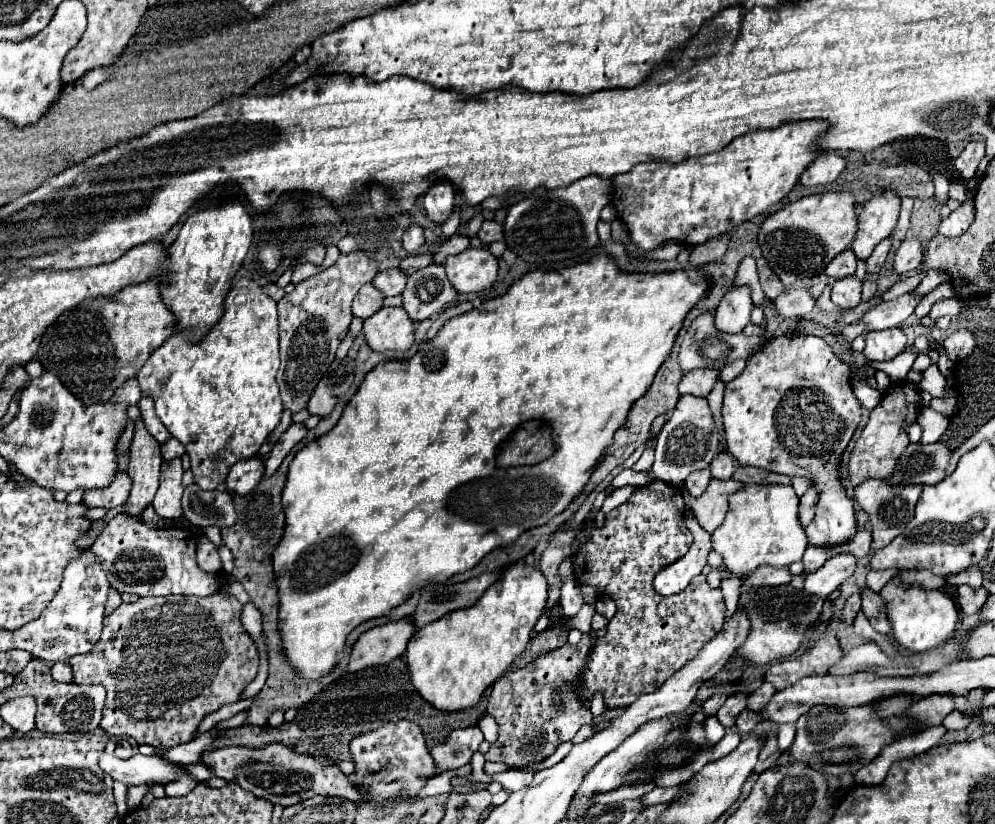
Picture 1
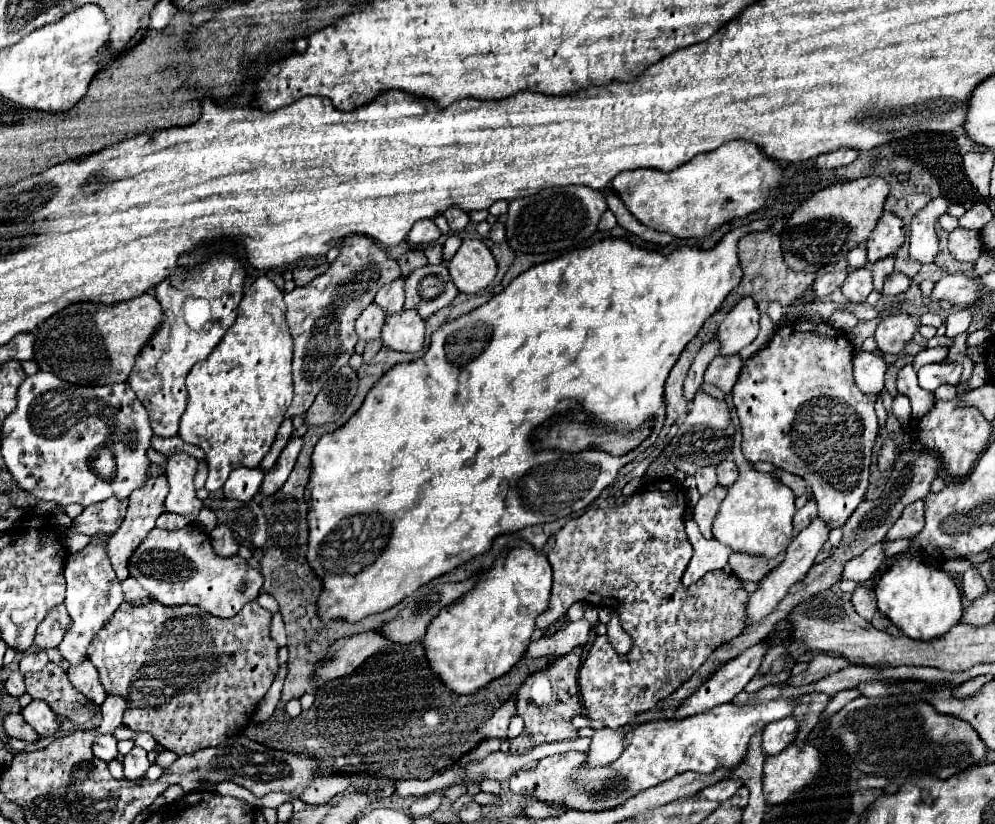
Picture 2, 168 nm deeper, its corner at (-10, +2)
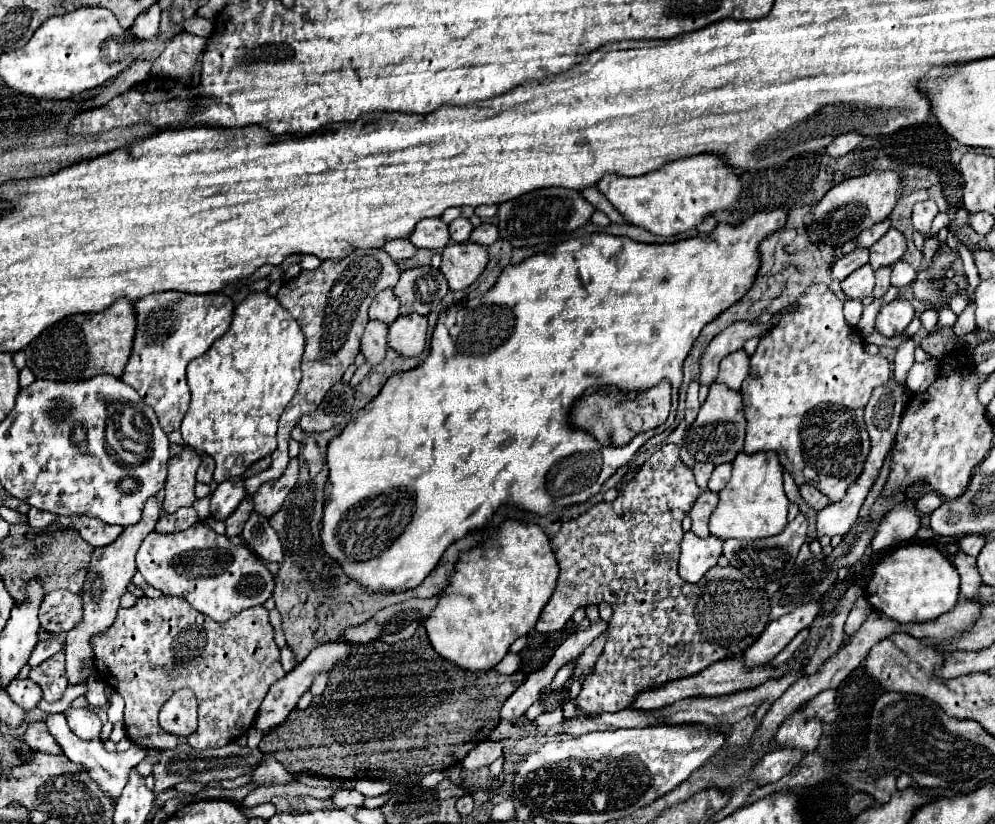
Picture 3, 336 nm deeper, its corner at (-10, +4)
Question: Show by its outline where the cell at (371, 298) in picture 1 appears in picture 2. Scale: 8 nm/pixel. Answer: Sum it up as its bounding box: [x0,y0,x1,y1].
[356,305,386,341]

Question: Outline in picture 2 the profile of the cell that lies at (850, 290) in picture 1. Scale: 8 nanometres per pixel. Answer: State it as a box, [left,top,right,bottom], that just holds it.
[842,267,872,303]

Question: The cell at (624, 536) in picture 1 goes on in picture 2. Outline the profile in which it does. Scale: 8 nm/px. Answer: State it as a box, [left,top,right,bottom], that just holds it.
[536,481,748,727]

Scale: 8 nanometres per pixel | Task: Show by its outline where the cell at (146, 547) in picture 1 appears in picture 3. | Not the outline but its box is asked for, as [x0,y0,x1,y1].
[136,521,274,623]

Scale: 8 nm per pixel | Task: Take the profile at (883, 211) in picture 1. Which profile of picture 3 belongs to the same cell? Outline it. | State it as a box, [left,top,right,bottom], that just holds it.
[870,227,906,269]

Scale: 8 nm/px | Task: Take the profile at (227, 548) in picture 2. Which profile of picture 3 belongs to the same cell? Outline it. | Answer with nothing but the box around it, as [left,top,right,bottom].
[226,495,254,539]

